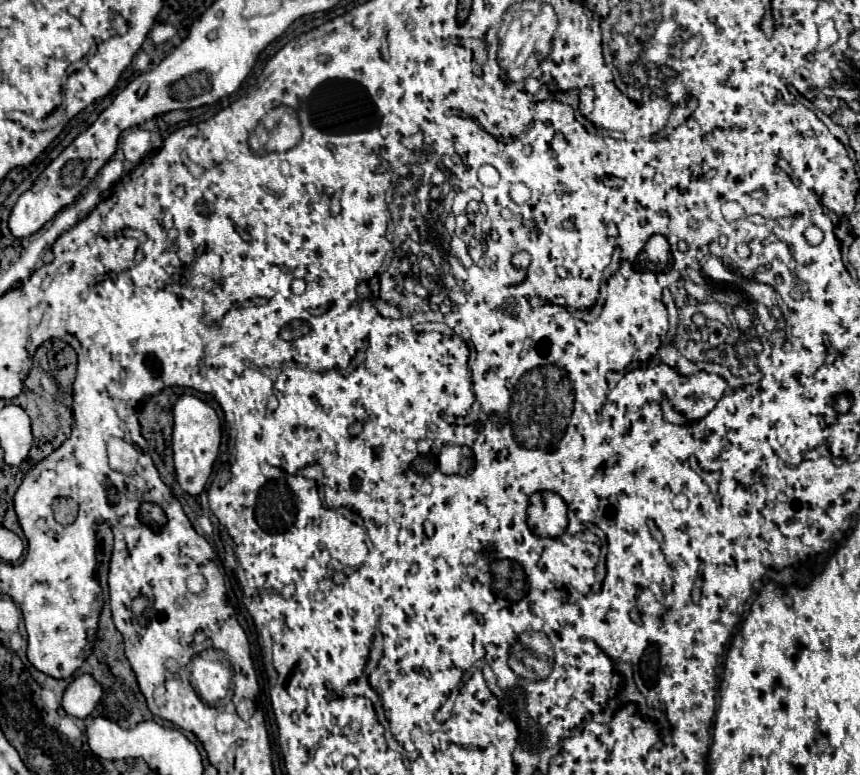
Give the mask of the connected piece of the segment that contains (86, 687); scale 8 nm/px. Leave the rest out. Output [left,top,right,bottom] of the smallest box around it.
[62,674,102,718]

